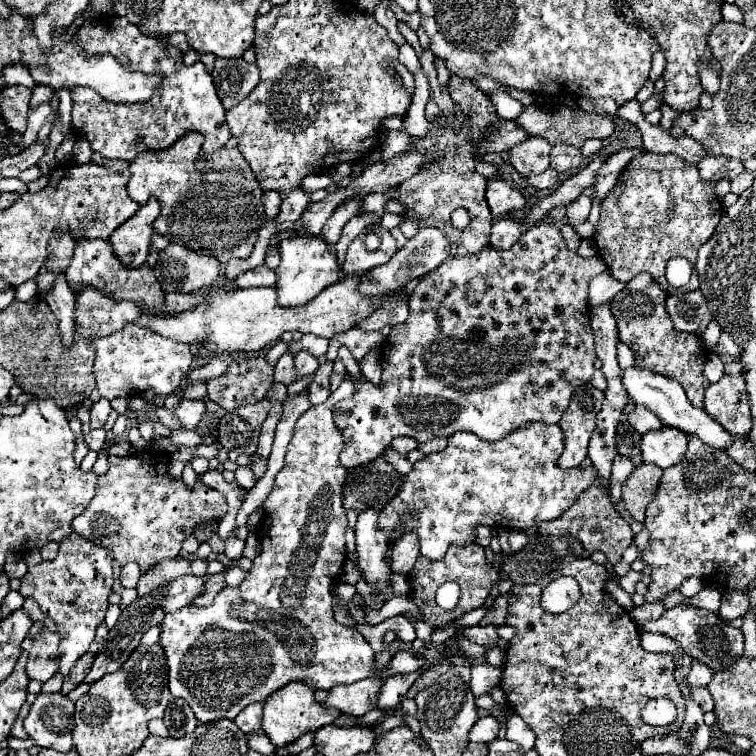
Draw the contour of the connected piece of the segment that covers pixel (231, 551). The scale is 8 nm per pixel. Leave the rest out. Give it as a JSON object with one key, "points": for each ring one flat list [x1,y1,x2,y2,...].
{"points":[[243,526,243,528,235,528,233,534,227,538,227,542,225,542,225,556,227,556,229,560,241,558,247,534,249,534,249,530]]}

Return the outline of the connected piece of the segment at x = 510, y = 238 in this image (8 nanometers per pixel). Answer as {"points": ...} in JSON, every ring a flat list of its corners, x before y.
{"points":[[499,218,493,222,493,234,489,244,499,250,509,250,523,234,519,218]]}

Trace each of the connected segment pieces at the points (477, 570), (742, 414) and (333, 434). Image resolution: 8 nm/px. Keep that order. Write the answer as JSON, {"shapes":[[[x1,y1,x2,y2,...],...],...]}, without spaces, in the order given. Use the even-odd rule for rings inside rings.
{"shapes":[[[471,544,471,546,451,546,445,554,443,560,437,560,437,562,431,562,423,556,417,558,415,570,409,574,409,584,411,584,411,598,415,600,415,604,423,610,423,620,431,626,443,626,447,624,449,620,453,618,459,618,463,612,469,612,469,610,475,610,475,608,481,608,493,588,493,584,499,580,499,572,487,562,485,558,485,548,479,546,479,544],[447,580,453,580,461,586,461,598,459,598,459,604,447,612,443,608,437,606,435,602,435,592,441,584,445,584]],[[723,374,719,382,709,384,709,388,705,390,703,408,727,432,747,434,751,430,751,406,741,374]],[[347,375,323,404,309,408,297,420,284,466,276,475,273,490,263,504,265,520,263,530,257,534,261,552,253,558,253,566,247,570,245,580,237,588,225,586,211,606,185,606,171,612,171,616,165,616,161,624,159,644,163,646,169,664,169,690,175,698,187,700,199,722,213,722,219,718,233,720,247,704,263,702,265,696,291,680,305,682,311,688,329,690,337,684,353,684,371,676,383,682,389,678,389,666,375,672,375,652,359,630,333,620,333,586,345,564,347,516,343,510,343,488,347,482,347,470,339,462,343,438,333,424,331,406,351,397,353,389,355,392]]]}

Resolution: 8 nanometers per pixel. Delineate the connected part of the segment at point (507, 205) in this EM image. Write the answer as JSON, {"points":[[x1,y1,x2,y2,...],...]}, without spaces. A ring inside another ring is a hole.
{"points":[[489,178,487,180,487,204,493,216,501,216,509,210,521,210,525,206,525,198,519,190,511,188,503,178]]}

